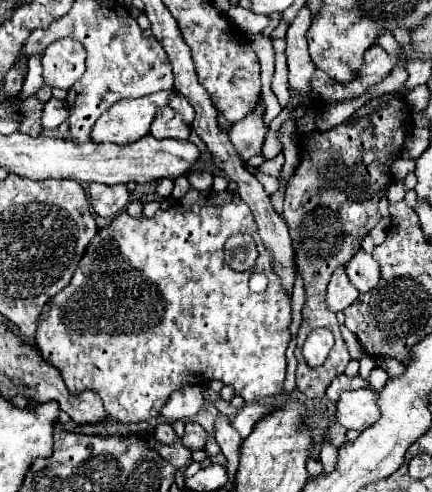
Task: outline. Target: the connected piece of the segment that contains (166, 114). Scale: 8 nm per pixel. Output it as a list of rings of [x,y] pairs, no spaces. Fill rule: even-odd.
[[[164,106],[156,112],[150,134],[156,138],[186,140],[190,136],[190,126],[186,126],[180,114],[176,114],[170,106]]]

